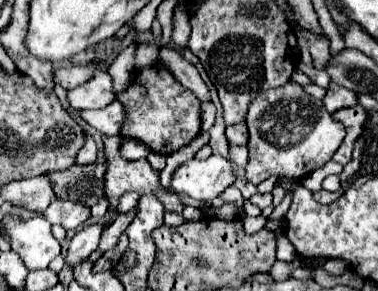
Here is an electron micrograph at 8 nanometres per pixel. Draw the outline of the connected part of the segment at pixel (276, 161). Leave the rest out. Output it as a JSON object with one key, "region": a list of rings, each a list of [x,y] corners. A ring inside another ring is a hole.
{"region":[[[293,80],[253,98],[247,112],[247,128],[249,164],[245,176],[253,184],[259,184],[269,176],[305,178],[309,172],[331,160],[345,136],[343,126],[331,118],[323,102],[307,94],[303,86]]]}

